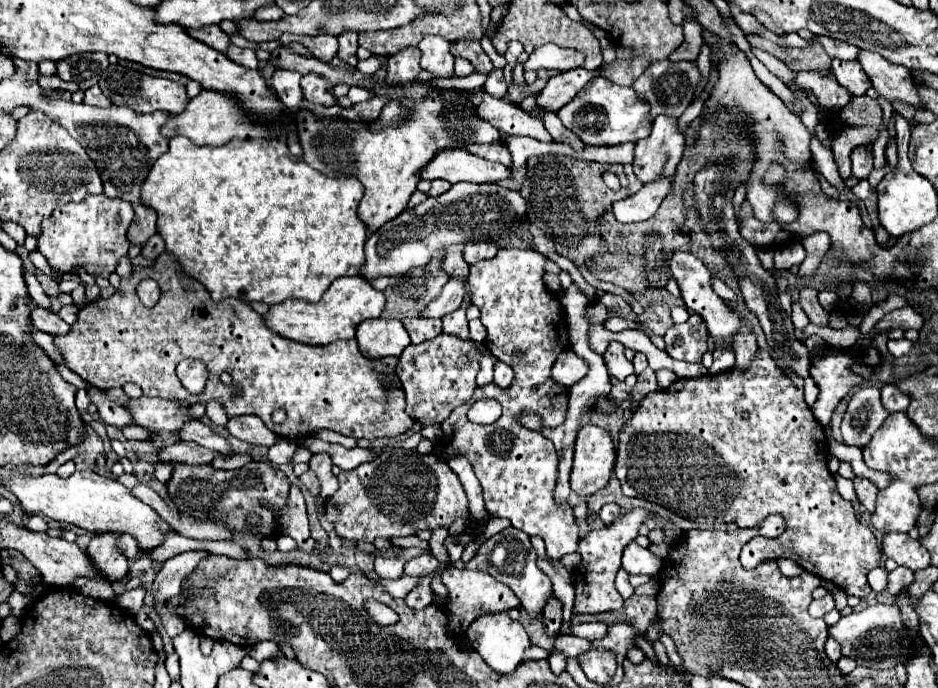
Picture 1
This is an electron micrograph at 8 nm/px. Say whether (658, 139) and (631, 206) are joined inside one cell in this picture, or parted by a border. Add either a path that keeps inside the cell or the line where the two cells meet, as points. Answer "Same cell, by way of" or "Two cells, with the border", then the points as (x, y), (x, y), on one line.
Two cells, with the border (643, 186), (647, 185), (648, 183), (652, 183), (652, 181), (657, 181), (661, 176), (672, 179)

